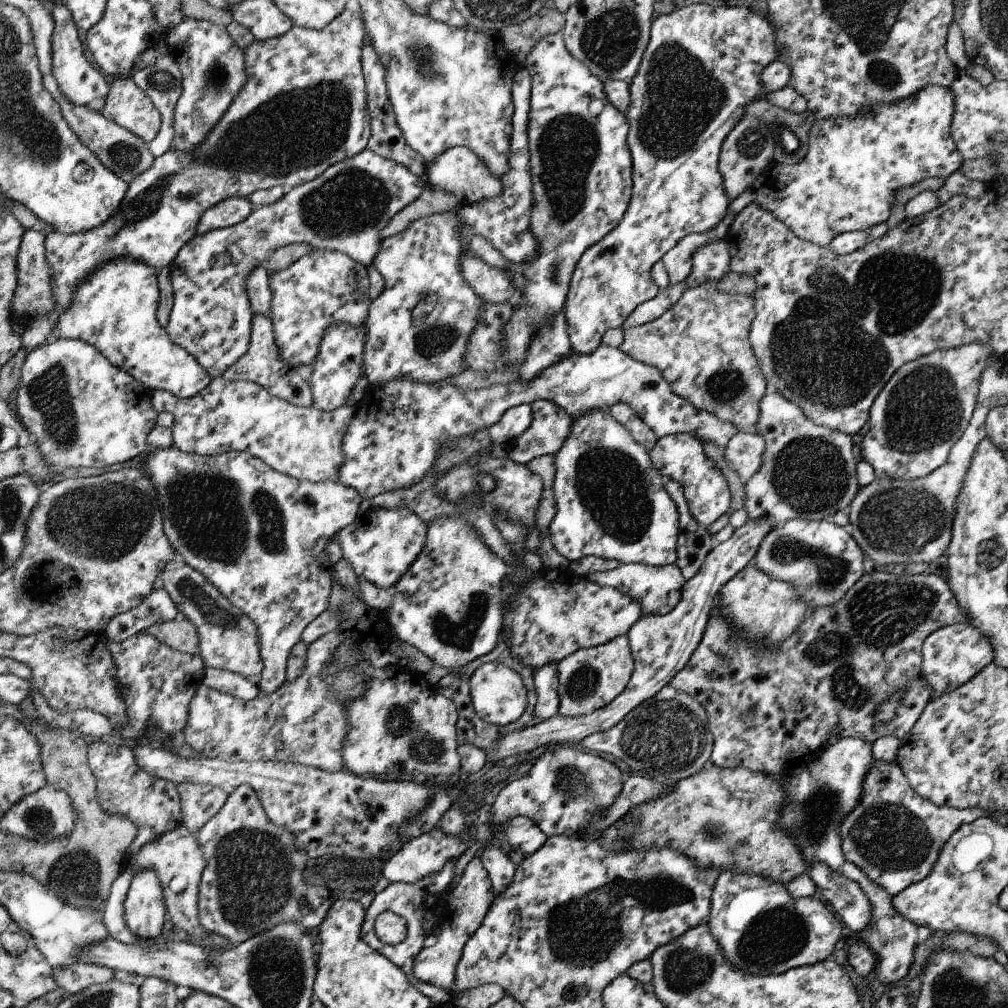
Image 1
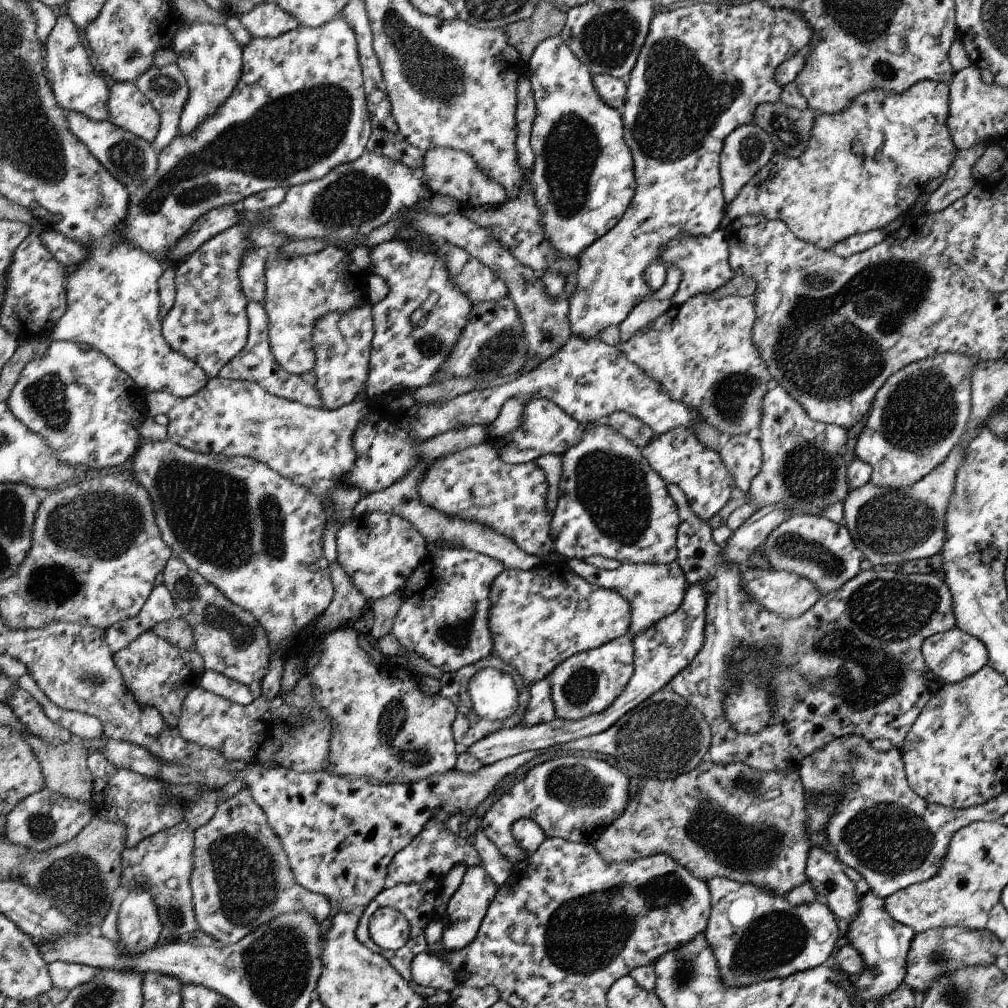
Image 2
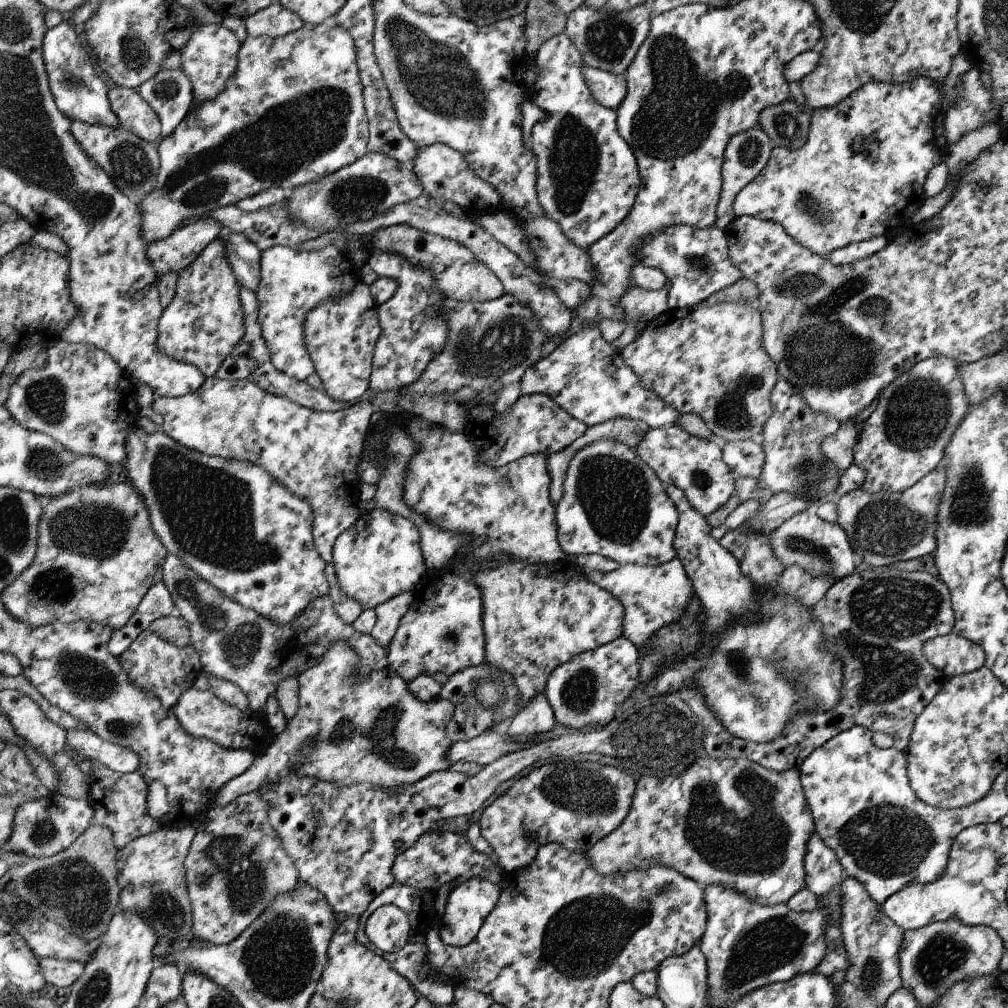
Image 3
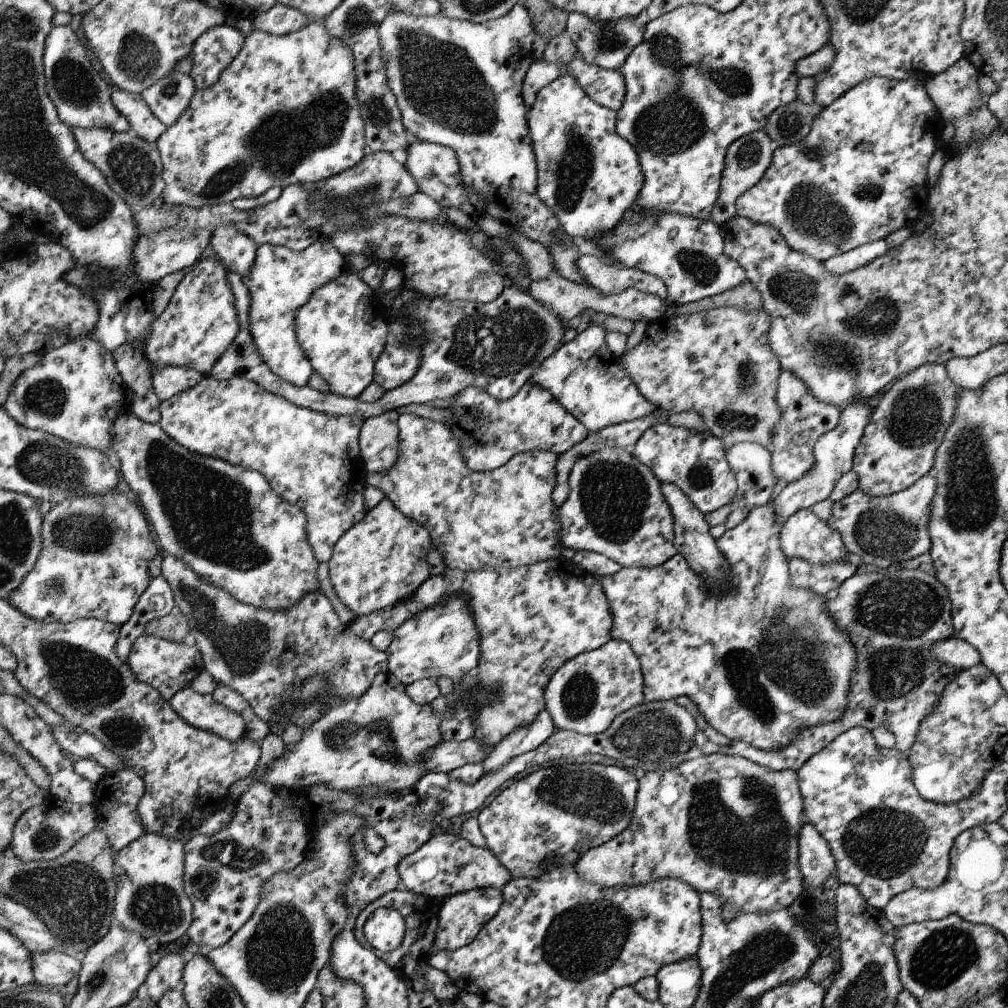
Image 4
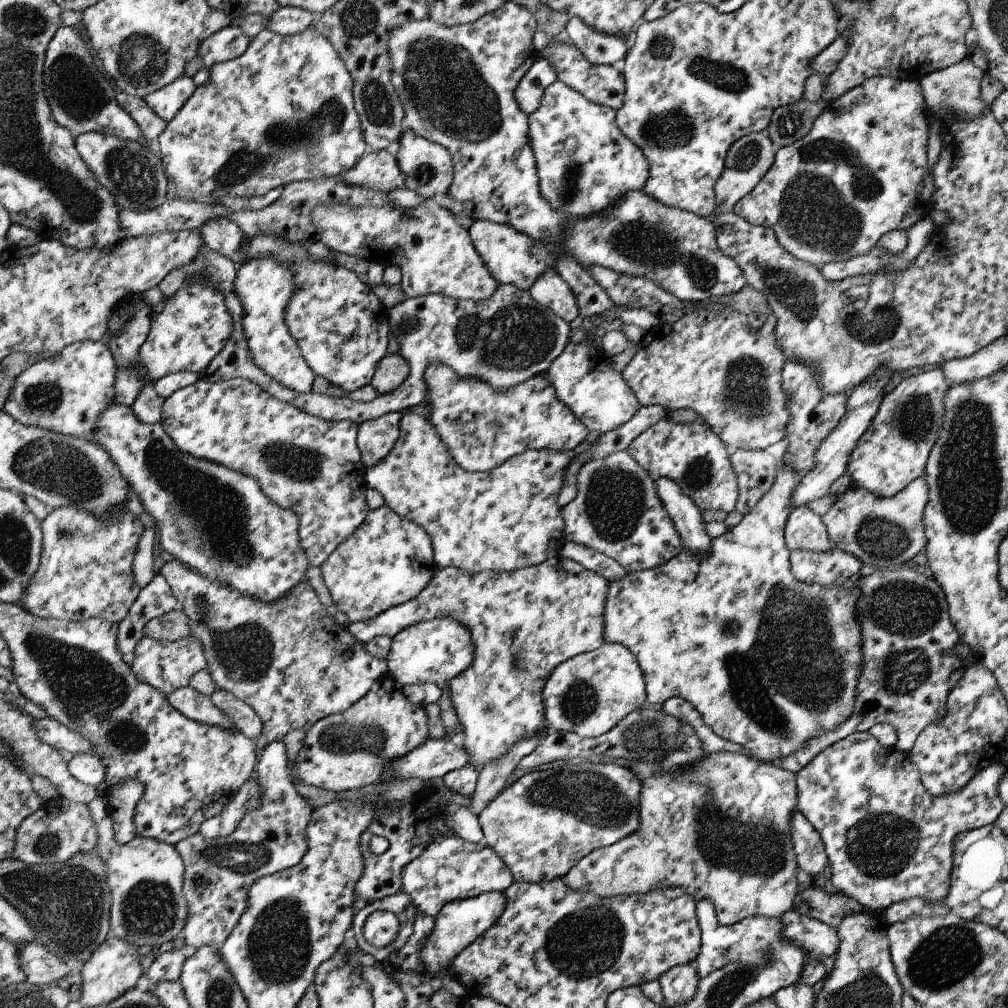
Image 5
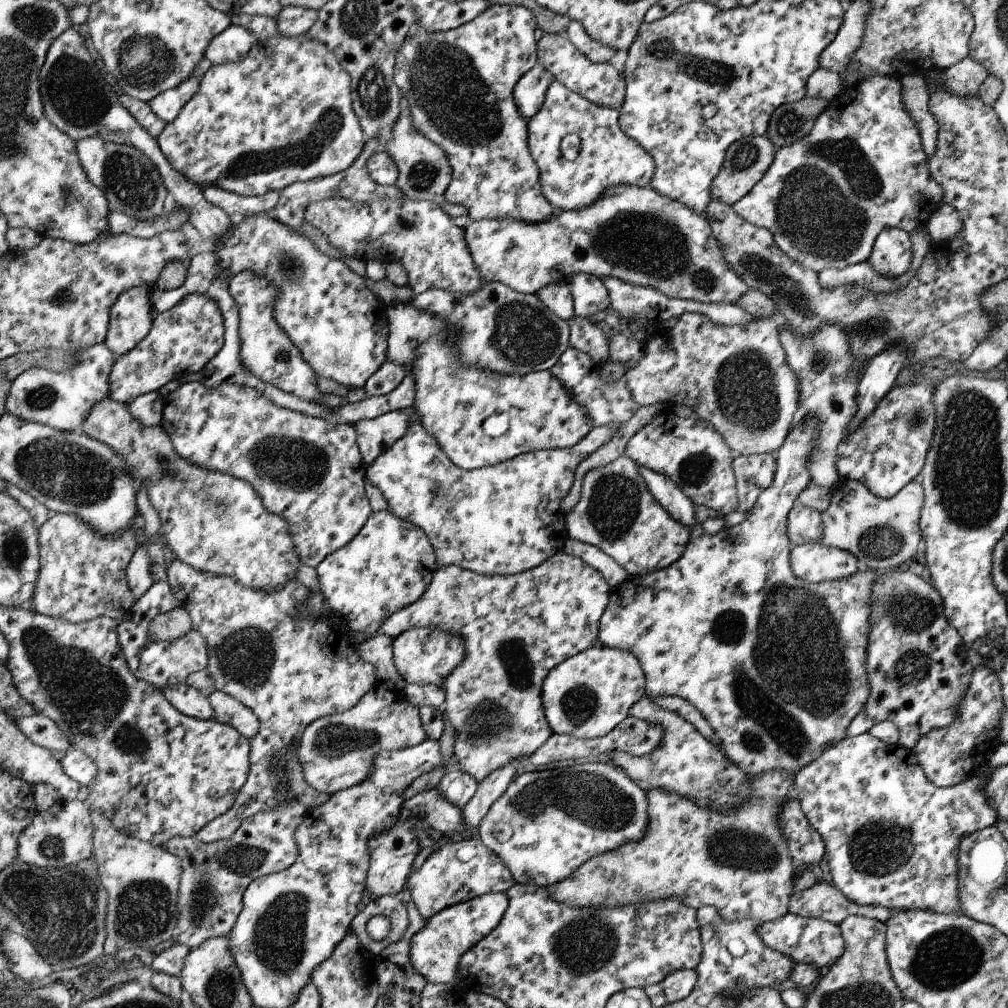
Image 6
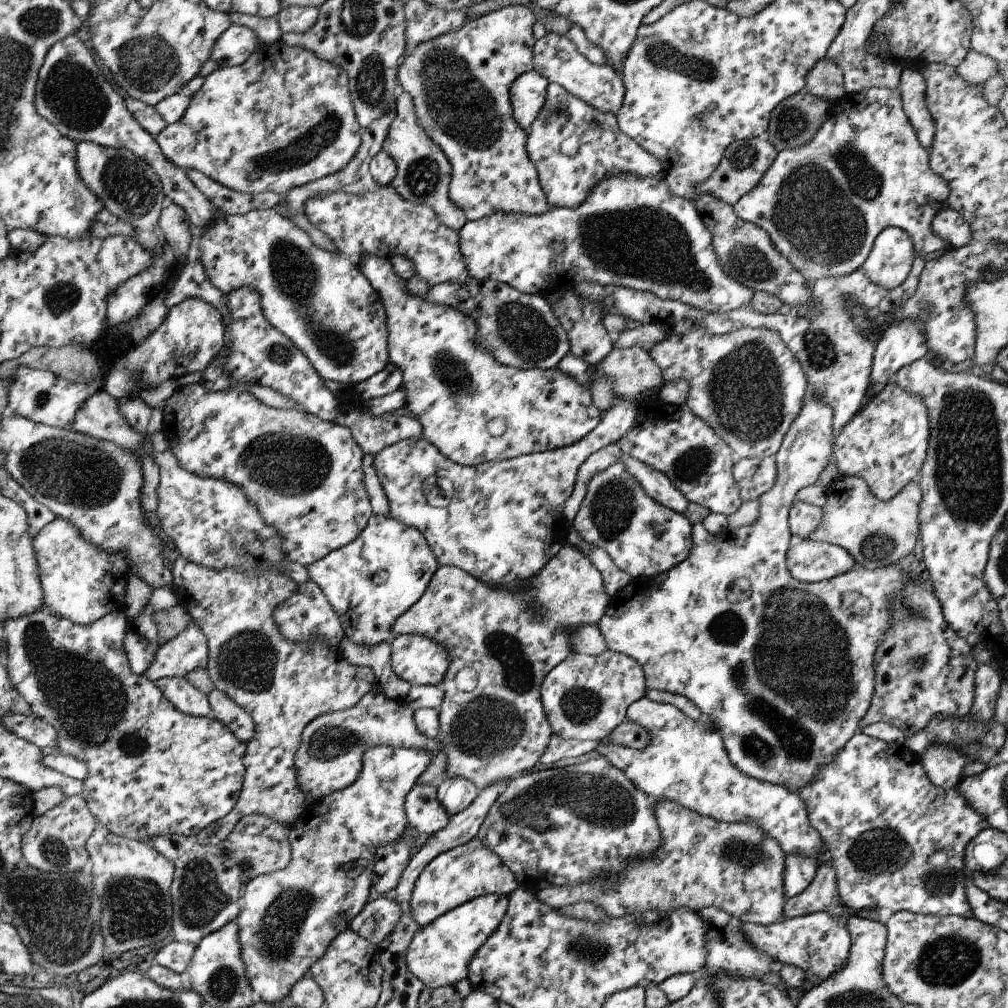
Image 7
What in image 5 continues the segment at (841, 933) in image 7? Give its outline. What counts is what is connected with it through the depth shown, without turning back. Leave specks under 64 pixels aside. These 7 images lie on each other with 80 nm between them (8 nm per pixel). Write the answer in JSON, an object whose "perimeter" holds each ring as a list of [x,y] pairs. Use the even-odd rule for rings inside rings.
{"perimeter":[[[793,908],[780,917],[780,938],[804,952],[804,960],[829,964],[839,950],[836,931],[825,927],[817,919],[801,917]]]}

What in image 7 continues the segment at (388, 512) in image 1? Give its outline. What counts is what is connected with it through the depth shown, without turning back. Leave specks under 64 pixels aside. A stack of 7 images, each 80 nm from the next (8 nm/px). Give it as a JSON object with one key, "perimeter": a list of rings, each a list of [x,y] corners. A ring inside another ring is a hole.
{"perimeter":[[[372,515],[355,541],[307,565],[308,579],[317,583],[339,616],[344,637],[354,645],[374,647],[393,640],[393,624],[420,600],[431,575],[439,568],[424,535],[391,517]],[[385,572],[385,576],[383,576]],[[383,576],[381,584],[373,578]]]}

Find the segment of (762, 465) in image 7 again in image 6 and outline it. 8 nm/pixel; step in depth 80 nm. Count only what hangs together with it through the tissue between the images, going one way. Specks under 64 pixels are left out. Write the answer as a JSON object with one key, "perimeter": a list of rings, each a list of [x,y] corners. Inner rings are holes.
{"perimeter":[[[770,453],[758,455],[737,455],[732,467],[736,479],[736,494],[740,513],[749,512],[755,499],[771,484],[776,469],[776,462]]]}

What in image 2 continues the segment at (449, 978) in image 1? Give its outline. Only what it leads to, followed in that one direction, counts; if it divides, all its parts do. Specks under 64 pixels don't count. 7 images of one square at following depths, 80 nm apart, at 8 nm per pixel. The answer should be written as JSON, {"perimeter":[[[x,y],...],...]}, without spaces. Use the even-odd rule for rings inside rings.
{"perimeter":[[[481,865],[464,870],[461,883],[449,898],[444,913],[438,917],[436,923],[442,931],[441,944],[445,952],[462,949],[476,937],[485,911],[497,889],[498,886],[487,876]],[[428,949],[416,954],[410,962],[410,974],[415,984],[449,992],[457,986],[455,973],[434,953]]]}

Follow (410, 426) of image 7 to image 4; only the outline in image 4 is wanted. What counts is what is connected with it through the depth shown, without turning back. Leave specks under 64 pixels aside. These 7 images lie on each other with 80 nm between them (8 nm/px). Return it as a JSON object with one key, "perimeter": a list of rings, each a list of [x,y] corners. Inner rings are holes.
{"perimeter":[[[393,410],[363,420],[358,442],[360,460],[363,460],[364,469],[367,472],[387,470],[395,462],[398,449],[398,428],[396,425],[398,415],[398,412]]]}

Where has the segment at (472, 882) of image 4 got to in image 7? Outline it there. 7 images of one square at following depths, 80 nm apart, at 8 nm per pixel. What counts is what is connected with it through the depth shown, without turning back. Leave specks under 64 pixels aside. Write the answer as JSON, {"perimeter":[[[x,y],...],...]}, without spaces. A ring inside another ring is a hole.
{"perimeter":[[[476,836],[469,842],[438,854],[421,870],[410,896],[410,914],[419,928],[474,898],[497,893],[509,896],[519,888],[515,874]]]}

